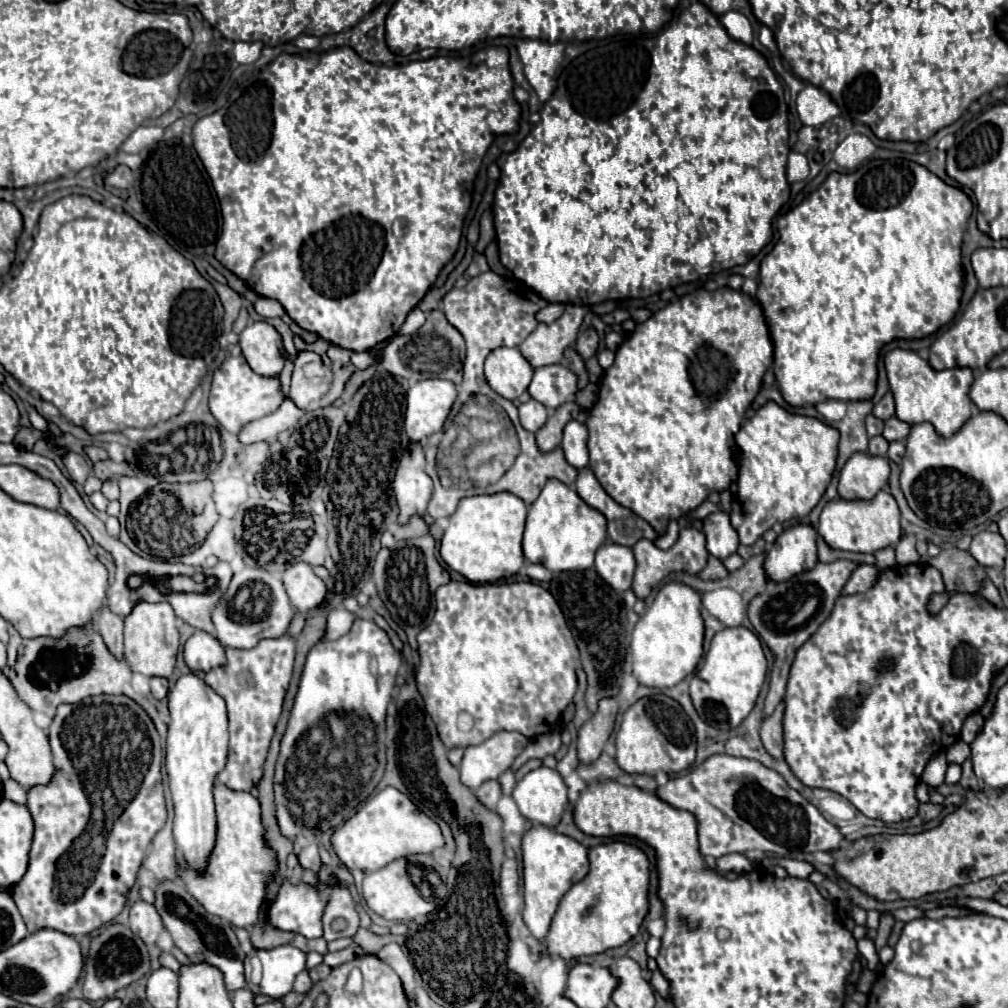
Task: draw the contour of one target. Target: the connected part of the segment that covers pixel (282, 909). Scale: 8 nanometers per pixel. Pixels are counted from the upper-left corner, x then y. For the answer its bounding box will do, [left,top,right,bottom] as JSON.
[269,880,325,938]

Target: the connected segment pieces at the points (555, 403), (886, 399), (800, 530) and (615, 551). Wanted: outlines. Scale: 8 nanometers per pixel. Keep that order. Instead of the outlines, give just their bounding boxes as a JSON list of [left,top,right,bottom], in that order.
[[527,364,577,410],[873,392,895,420],[765,524,817,582],[595,542,635,590]]

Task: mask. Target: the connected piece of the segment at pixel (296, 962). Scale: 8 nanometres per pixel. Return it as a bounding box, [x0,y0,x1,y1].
[249,946,305,998]

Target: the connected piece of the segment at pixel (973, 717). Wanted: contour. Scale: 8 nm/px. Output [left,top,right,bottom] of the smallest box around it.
[961,712,983,744]

